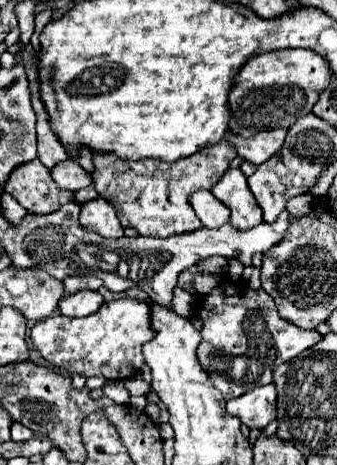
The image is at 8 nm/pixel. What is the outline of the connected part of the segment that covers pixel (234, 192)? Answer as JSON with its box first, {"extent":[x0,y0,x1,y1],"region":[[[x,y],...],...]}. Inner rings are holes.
{"extent":[211,169,263,231],"region":[[[229,169],[211,193],[231,209],[231,225],[239,231],[247,231],[263,223],[263,211],[257,207],[241,169]]]}

